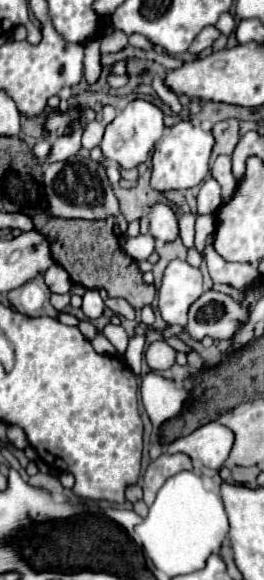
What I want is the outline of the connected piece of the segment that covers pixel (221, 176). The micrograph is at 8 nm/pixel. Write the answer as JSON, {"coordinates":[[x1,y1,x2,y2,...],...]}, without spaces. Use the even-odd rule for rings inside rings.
{"coordinates":[[219,156,219,160,213,162,211,174,221,184,221,206,225,206,233,198,235,188,237,188,235,178,231,174,231,160,229,160,229,156]]}

